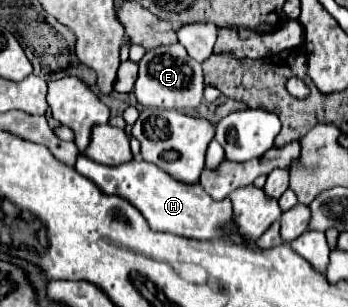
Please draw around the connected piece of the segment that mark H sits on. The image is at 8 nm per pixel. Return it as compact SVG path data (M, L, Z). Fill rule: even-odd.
M78 155L76 171L80 175L84 175L86 179L90 179L104 195L118 195L118 197L126 199L128 203L132 203L144 215L144 219L150 223L150 227L154 231L166 231L166 233L200 239L200 241L226 237L226 239L248 245L238 235L220 233L220 227L224 227L224 225L228 227L230 217L232 217L232 205L228 199L214 201L198 183L196 185L180 183L148 161L132 159L132 161L108 167L108 165L100 165L100 163L88 159L86 155Z

